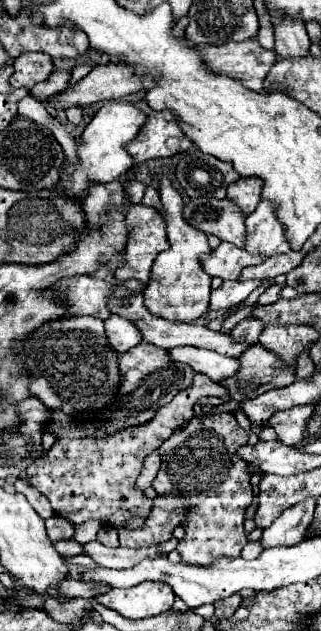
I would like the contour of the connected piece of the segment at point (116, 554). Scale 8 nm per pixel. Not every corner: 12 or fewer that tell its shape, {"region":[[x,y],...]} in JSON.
{"region":[[101,542],[81,544],[99,566],[131,568],[143,558],[161,556],[151,548],[109,548]]}

